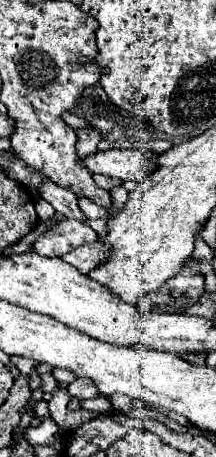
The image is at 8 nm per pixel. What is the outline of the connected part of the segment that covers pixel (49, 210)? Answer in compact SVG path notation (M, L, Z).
M38 200L36 202L36 214L38 214L38 218L40 218L40 222L46 222L46 220L50 220L52 216L54 216L54 208L46 202L46 200Z

